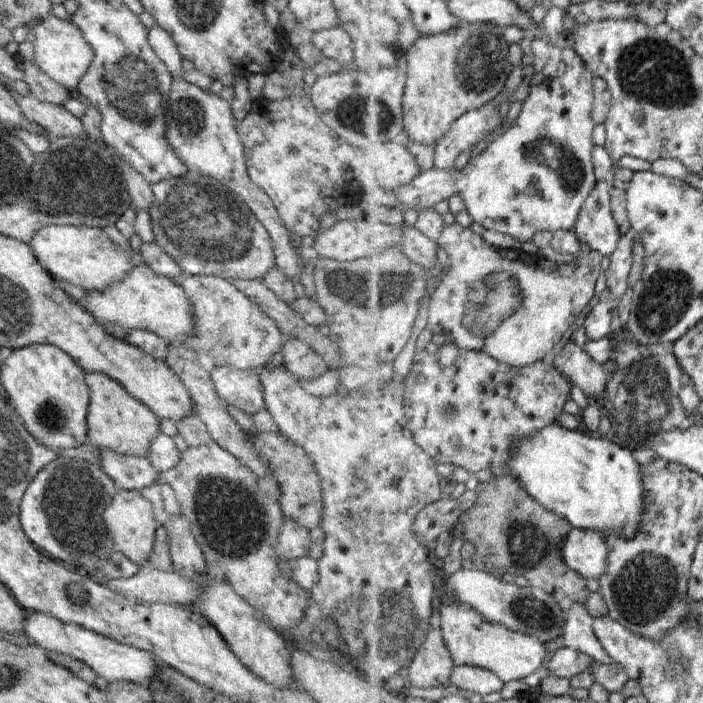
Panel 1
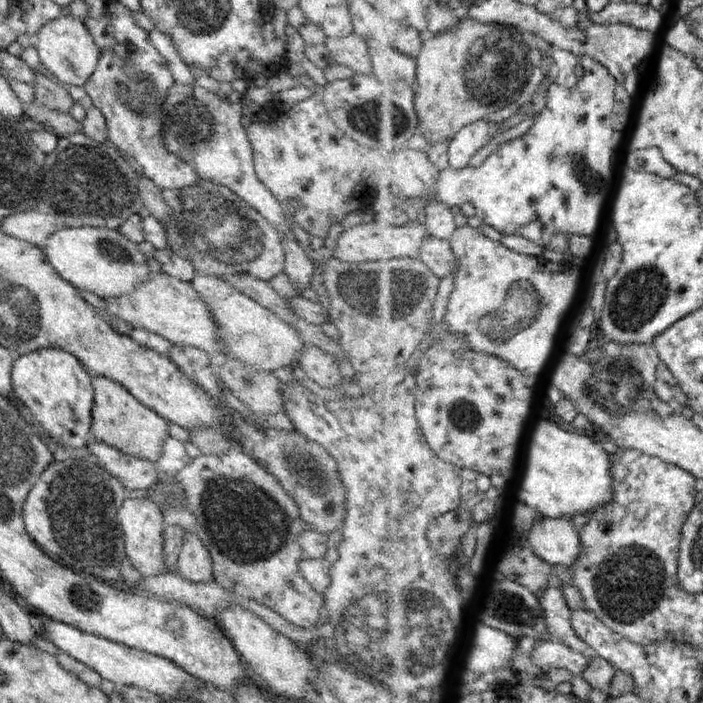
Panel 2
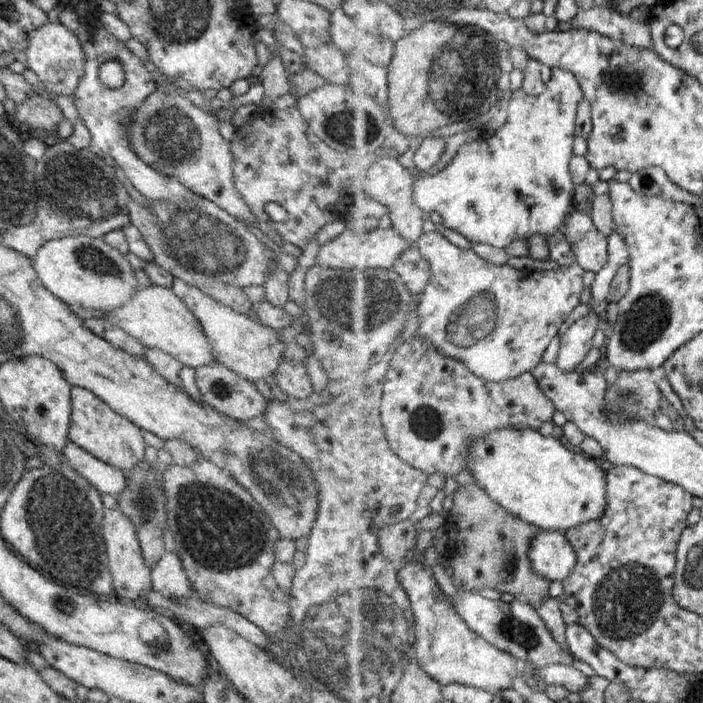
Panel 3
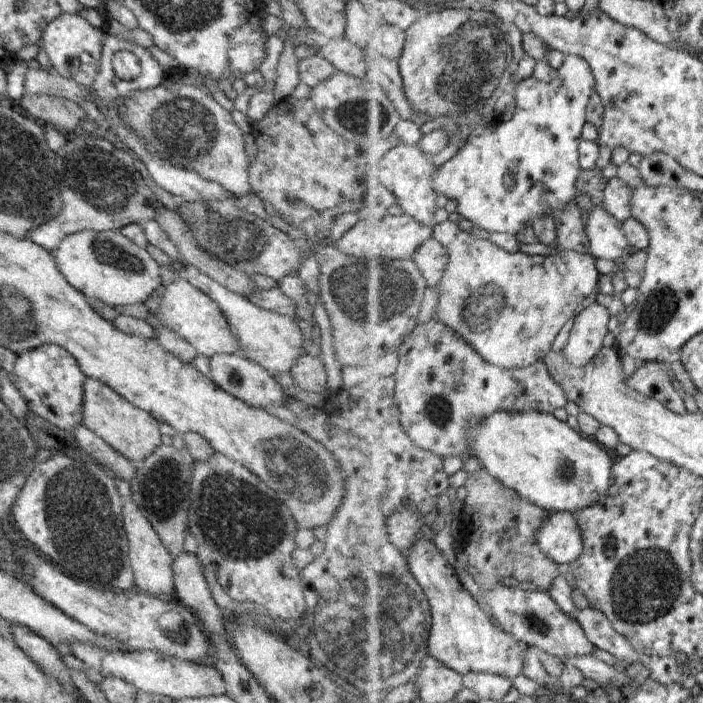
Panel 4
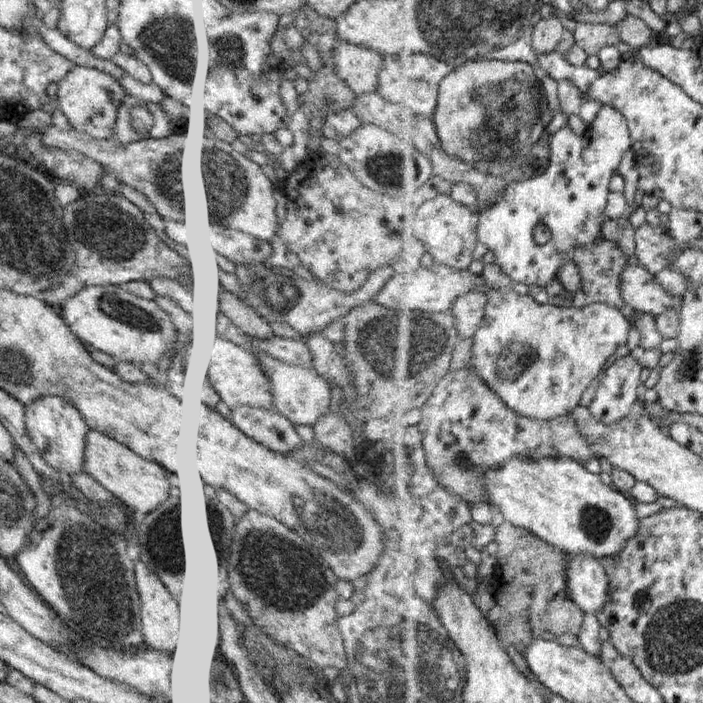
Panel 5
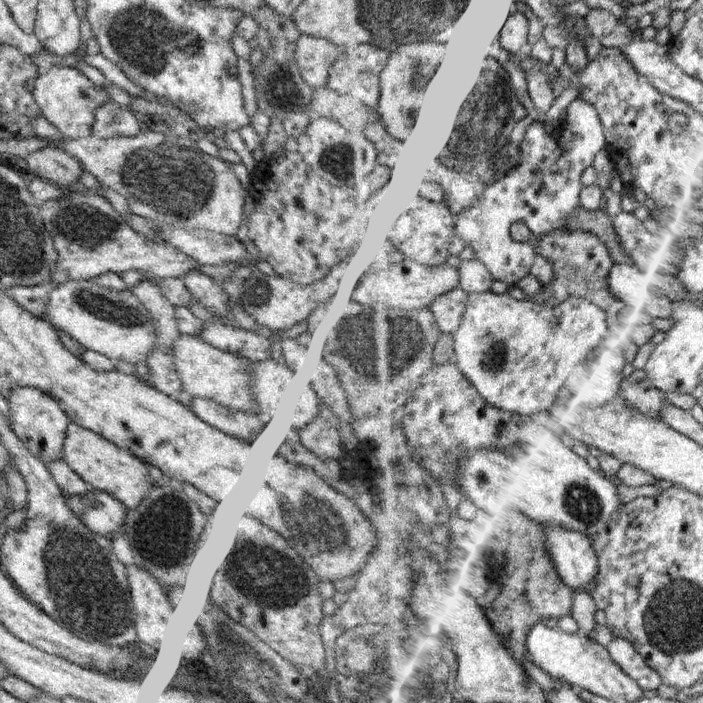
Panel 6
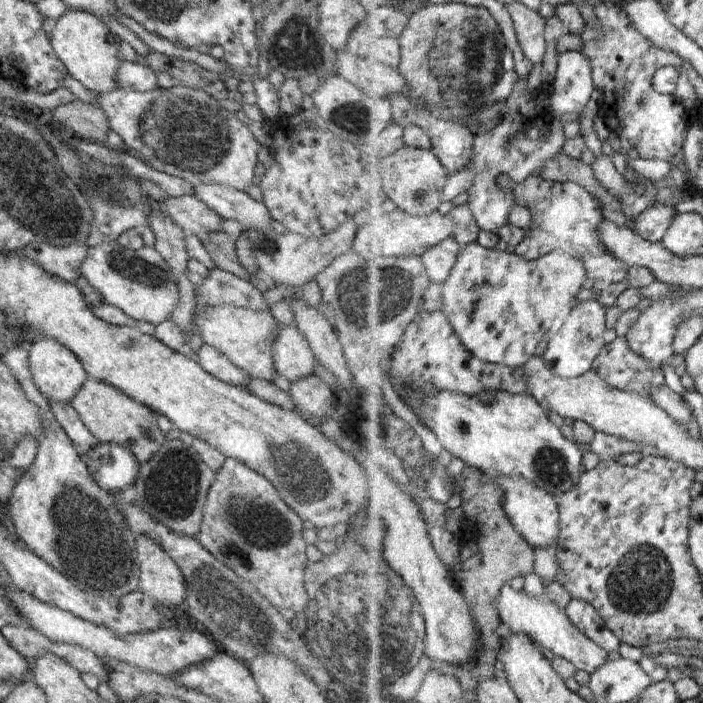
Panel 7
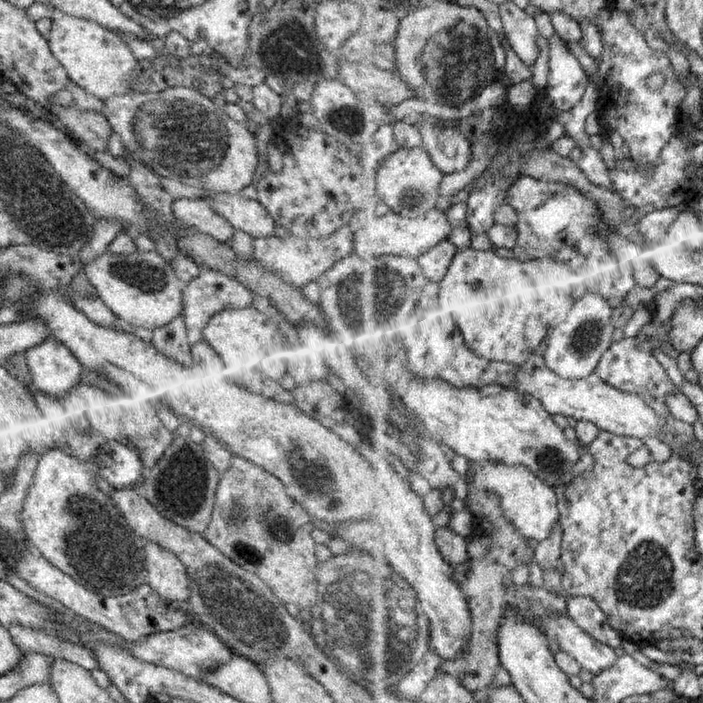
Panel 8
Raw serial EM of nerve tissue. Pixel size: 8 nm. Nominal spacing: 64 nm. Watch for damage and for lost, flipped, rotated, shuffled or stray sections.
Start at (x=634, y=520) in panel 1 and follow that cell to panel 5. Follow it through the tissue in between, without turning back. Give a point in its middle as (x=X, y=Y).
(x=558, y=498)

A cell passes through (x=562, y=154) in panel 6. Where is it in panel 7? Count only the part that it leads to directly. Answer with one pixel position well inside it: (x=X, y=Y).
(x=533, y=133)

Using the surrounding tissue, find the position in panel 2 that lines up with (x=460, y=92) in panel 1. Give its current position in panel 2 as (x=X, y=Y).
(x=477, y=97)

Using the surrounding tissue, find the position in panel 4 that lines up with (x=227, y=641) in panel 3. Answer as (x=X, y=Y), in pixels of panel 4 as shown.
(x=244, y=630)

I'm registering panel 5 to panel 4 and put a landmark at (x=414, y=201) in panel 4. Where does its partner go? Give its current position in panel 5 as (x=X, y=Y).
(x=450, y=253)

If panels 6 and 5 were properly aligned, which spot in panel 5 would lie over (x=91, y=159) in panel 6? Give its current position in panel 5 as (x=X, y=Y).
(x=120, y=164)

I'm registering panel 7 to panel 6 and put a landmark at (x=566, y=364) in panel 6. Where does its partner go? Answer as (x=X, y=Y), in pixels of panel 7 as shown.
(x=551, y=317)

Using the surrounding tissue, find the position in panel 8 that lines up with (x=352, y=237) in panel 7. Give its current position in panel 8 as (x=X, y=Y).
(x=347, y=239)

